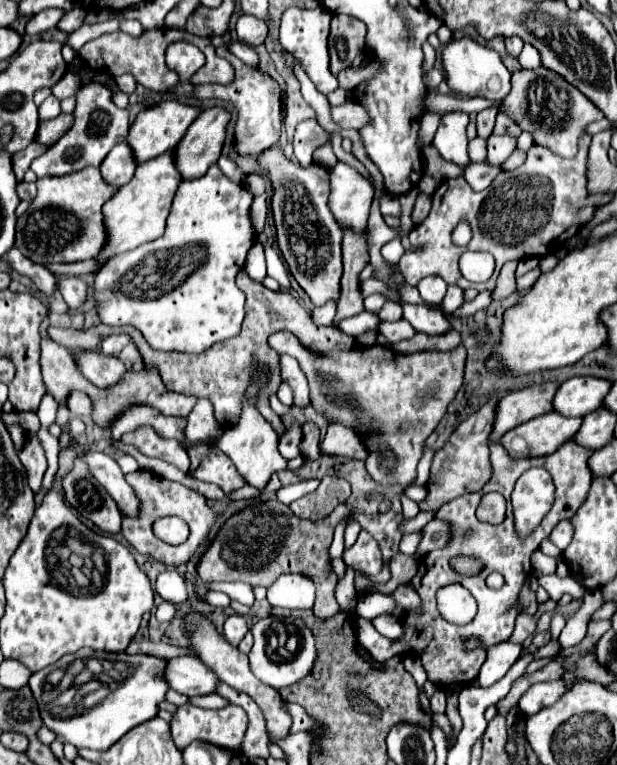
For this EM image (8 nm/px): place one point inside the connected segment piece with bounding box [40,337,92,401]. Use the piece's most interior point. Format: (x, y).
(59, 372)

